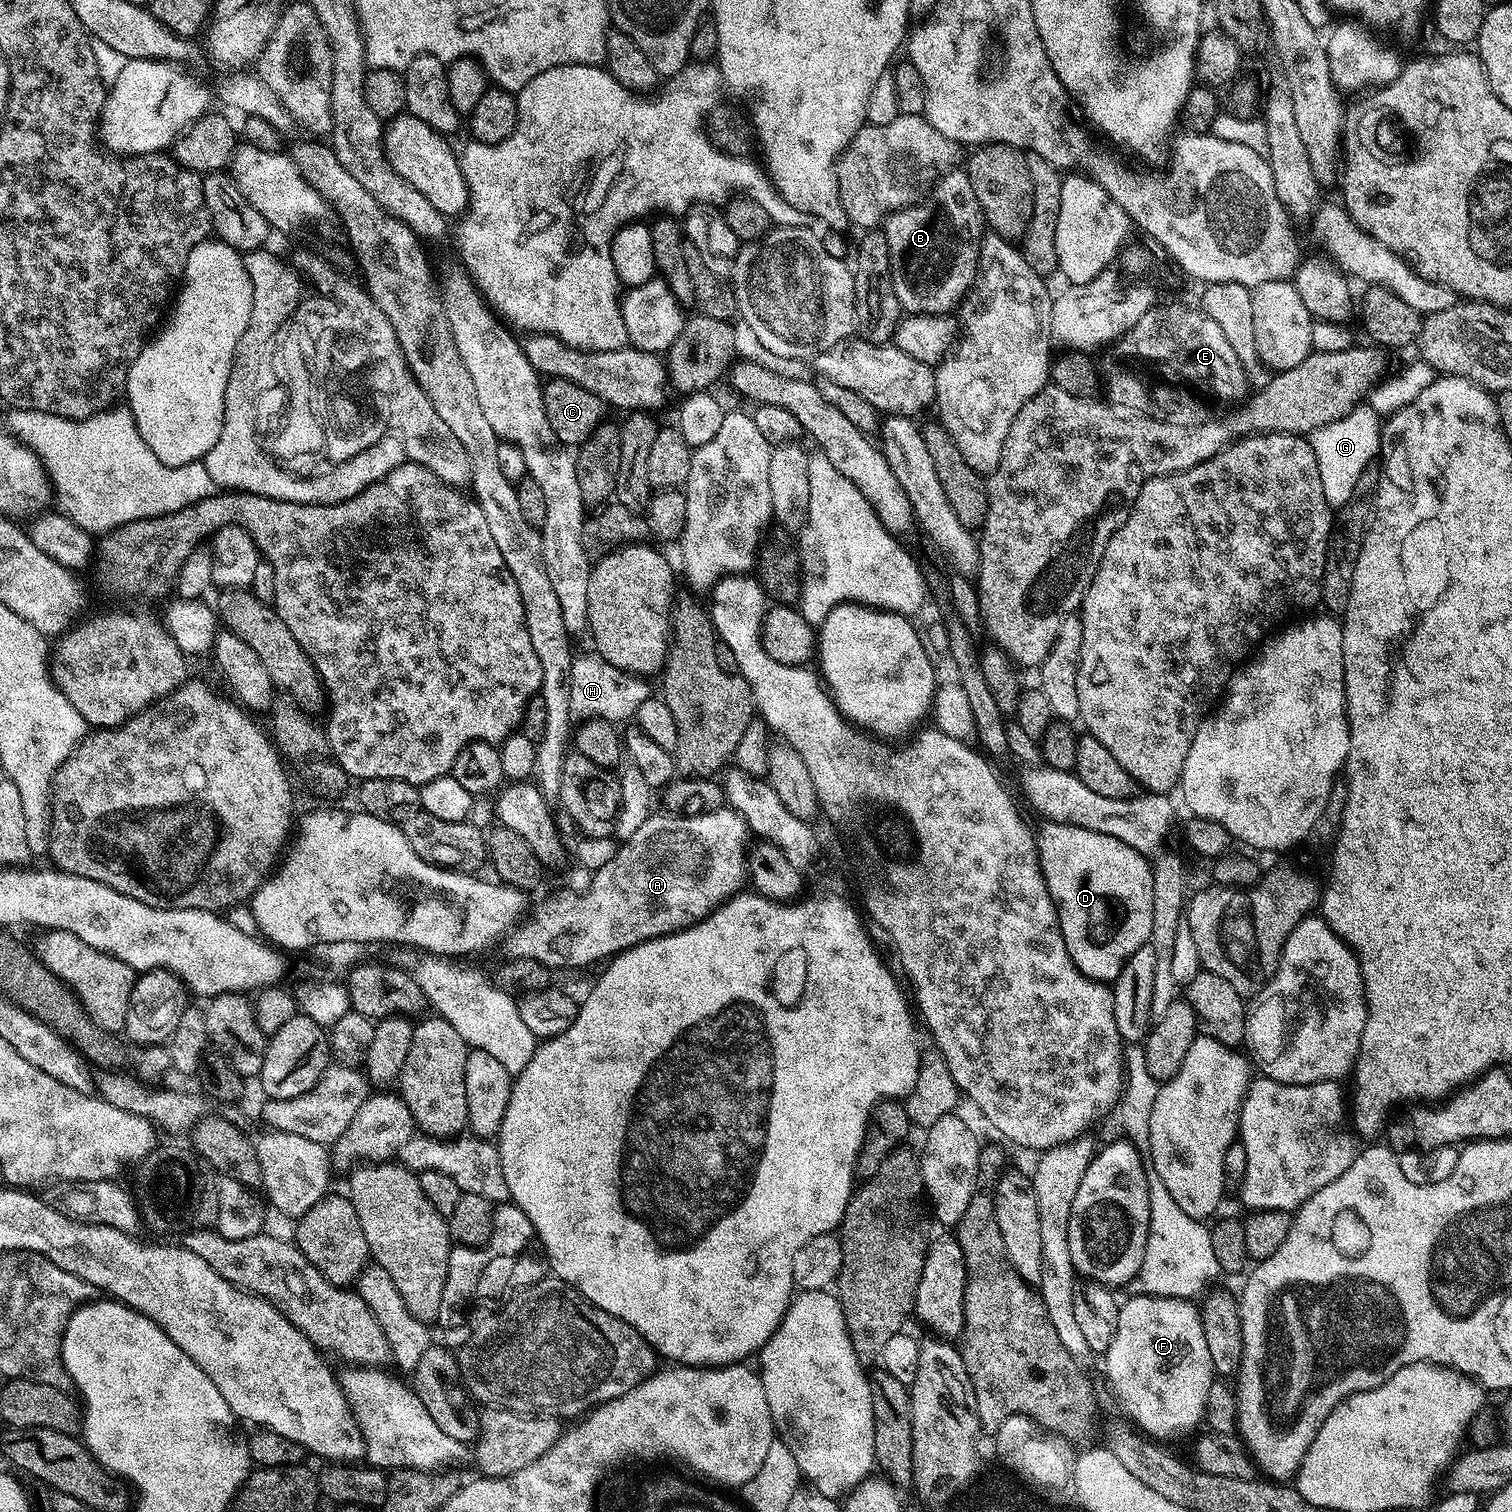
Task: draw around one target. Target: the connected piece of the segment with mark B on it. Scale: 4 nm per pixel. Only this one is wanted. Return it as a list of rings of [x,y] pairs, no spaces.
[[[956,171],[943,173],[931,185],[932,193],[925,204],[909,204],[897,212],[889,212],[882,221],[886,246],[890,250],[894,294],[898,294],[898,302],[905,313],[935,316],[951,313],[965,299],[969,288],[976,281],[976,269],[980,267],[980,242],[986,235],[986,225],[978,198],[974,198],[974,186],[970,186],[967,171]]]

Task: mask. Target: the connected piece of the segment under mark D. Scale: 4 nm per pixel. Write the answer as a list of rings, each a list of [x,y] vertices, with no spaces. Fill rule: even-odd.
[[[1044,822],[1041,825],[1040,832],[1038,828],[1034,836],[1036,853],[1040,859],[1040,873],[1044,876],[1044,882],[1048,887],[1050,898],[1056,903],[1056,920],[1060,924],[1060,933],[1066,944],[1066,950],[1070,954],[1074,966],[1086,978],[1097,982],[1115,982],[1122,970],[1124,961],[1130,959],[1143,944],[1149,943],[1151,938],[1151,923],[1154,913],[1153,865],[1150,863],[1149,857],[1142,855],[1141,852],[1134,850],[1130,846],[1126,846],[1126,842],[1122,842],[1118,838],[1110,838],[1110,834],[1098,834],[1094,830],[1086,830],[1069,824]]]

